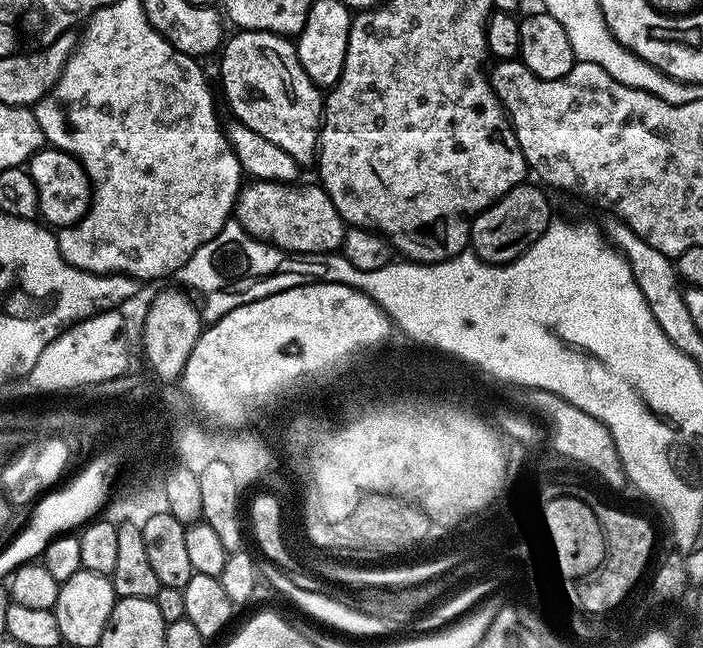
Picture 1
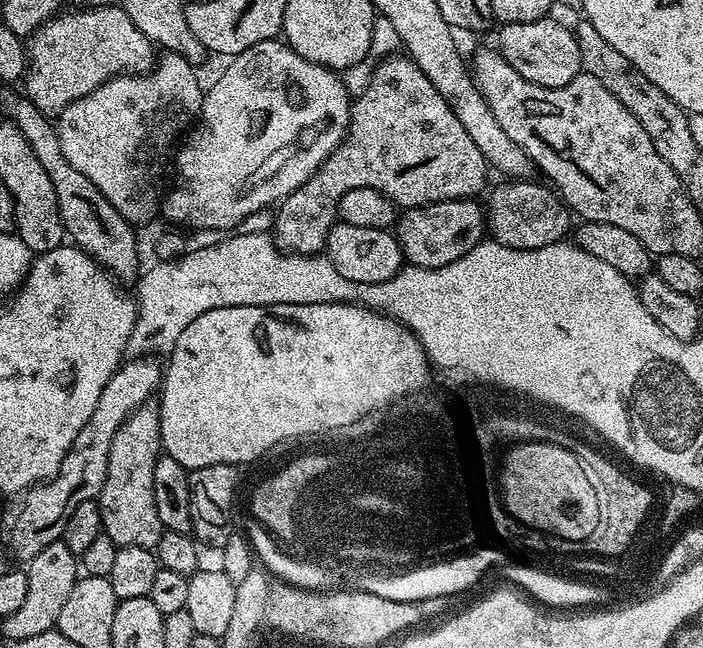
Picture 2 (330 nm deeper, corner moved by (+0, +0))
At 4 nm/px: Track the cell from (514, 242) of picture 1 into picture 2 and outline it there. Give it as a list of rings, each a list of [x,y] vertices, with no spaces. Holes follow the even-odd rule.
[[[535,179],[500,182],[492,193],[487,193],[486,228],[491,239],[514,250],[538,250],[542,246],[559,244],[573,227],[573,213],[547,183],[535,184]]]

